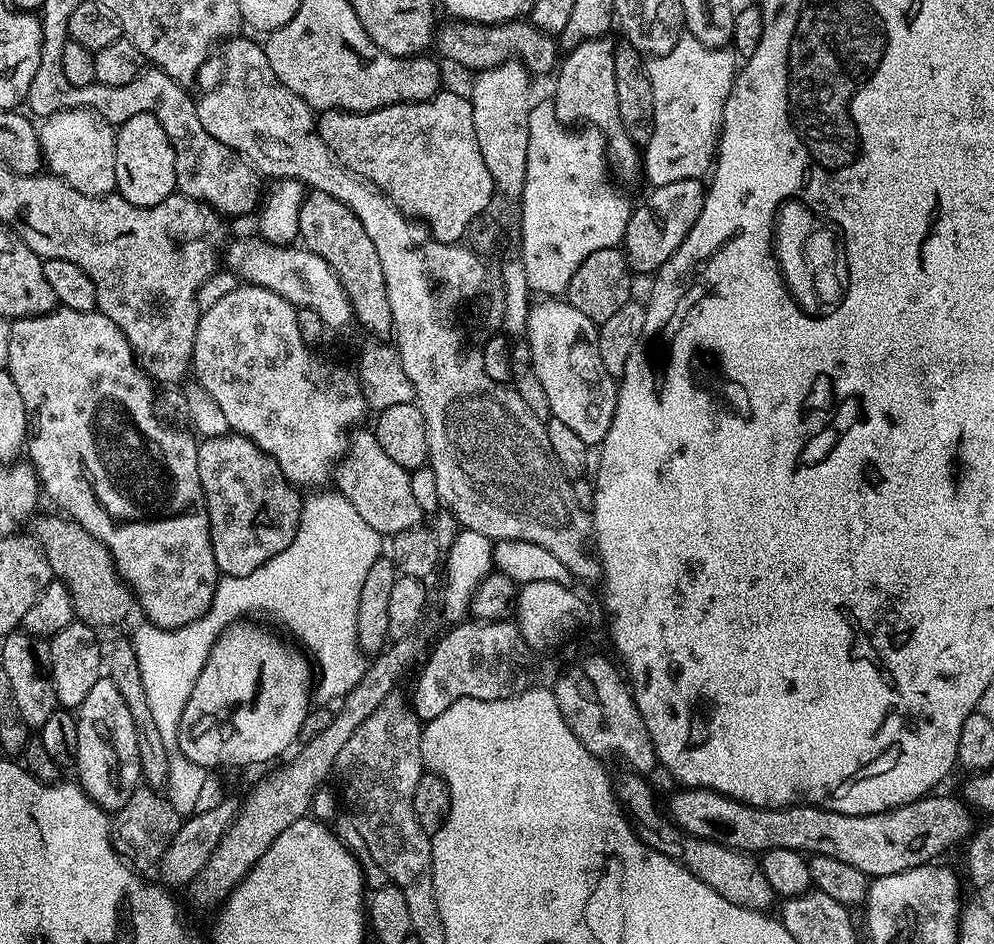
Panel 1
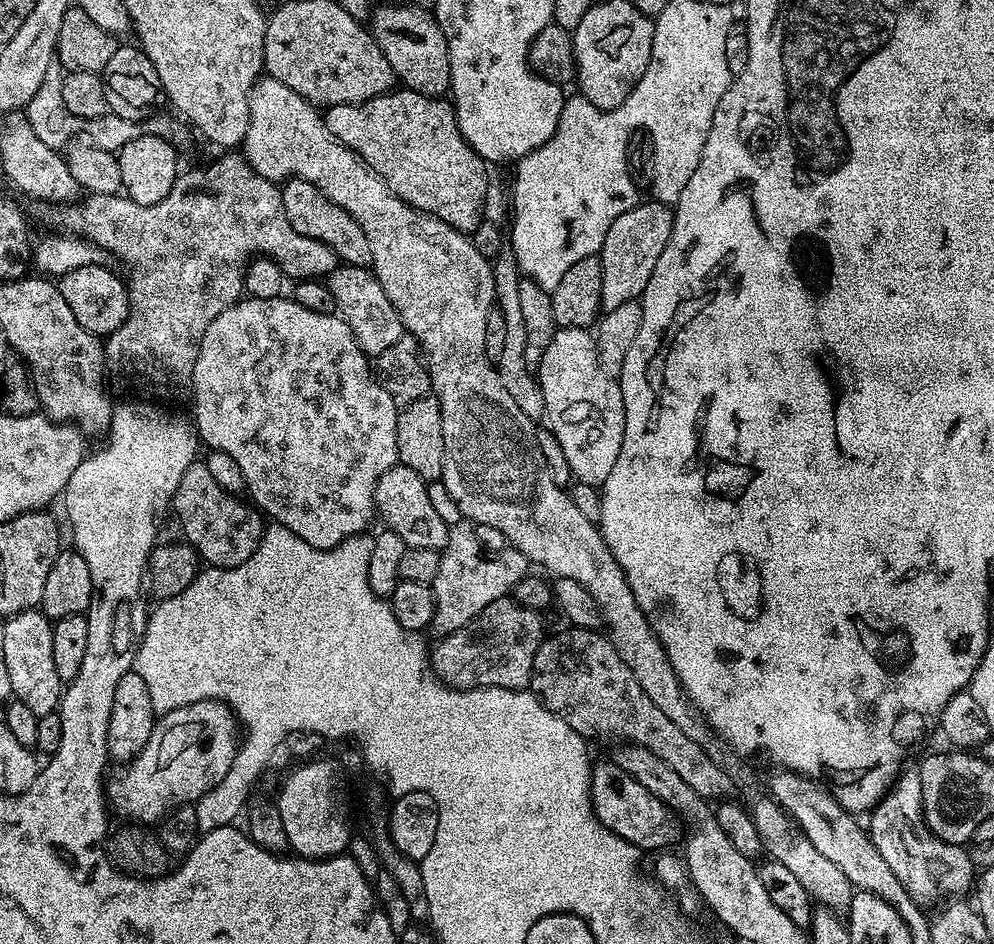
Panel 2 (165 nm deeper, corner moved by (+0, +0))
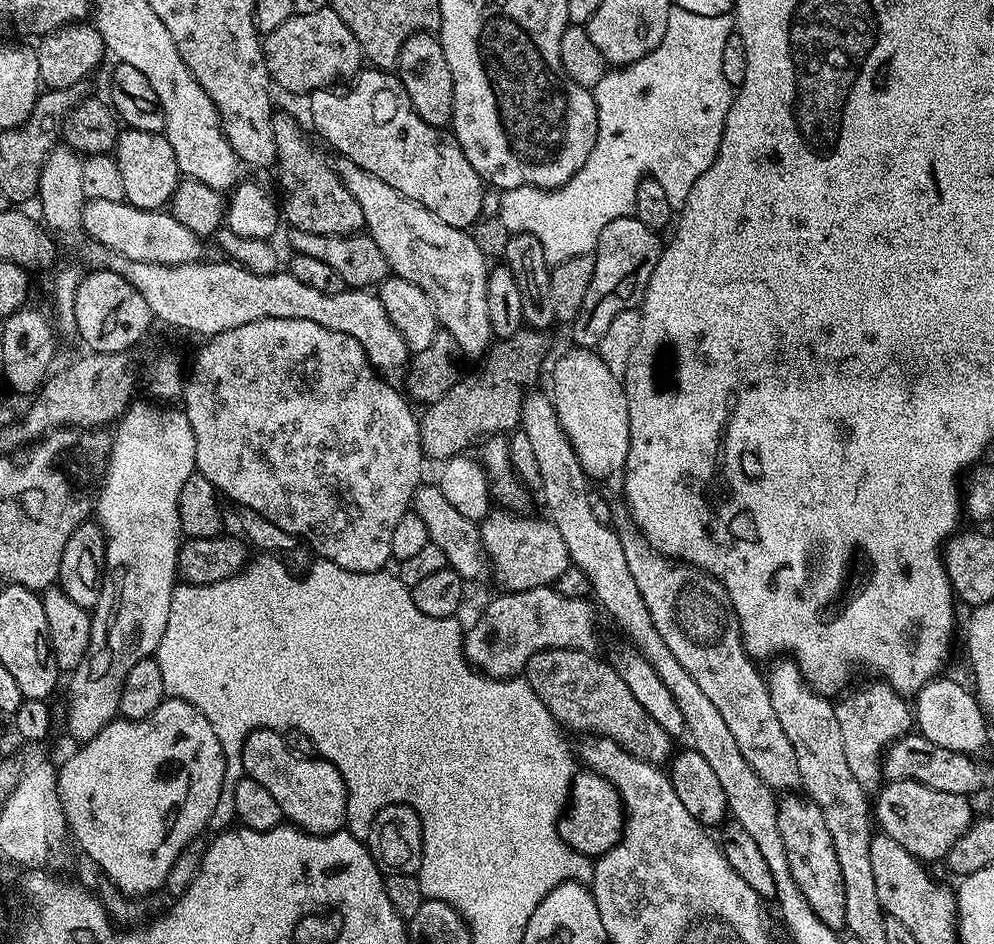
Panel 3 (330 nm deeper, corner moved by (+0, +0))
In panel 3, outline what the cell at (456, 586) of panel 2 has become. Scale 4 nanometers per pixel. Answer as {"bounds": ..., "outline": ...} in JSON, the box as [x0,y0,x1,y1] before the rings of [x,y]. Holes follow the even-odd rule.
{"bounds":[479,510,570,592],"outline":[[[511,510],[489,511],[479,521],[480,545],[490,561],[490,572],[496,575],[501,589],[521,592],[531,588],[546,588],[555,585],[556,580],[570,565],[566,542],[551,520],[529,514],[517,514]]]}

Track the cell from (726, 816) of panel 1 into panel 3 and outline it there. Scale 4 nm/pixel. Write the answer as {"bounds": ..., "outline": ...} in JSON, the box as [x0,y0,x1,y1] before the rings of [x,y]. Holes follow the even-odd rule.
{"bounds":[558,770,626,858],"outline":[[[591,770],[583,771],[577,771],[572,777],[570,799],[558,827],[560,837],[568,847],[589,858],[599,858],[620,841],[626,813],[616,788],[608,779]]]}

